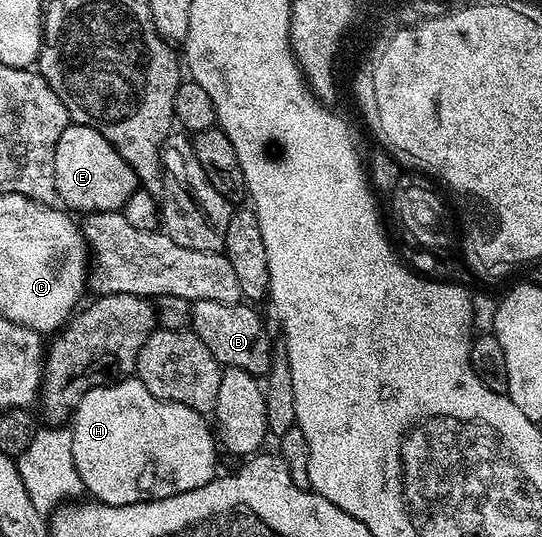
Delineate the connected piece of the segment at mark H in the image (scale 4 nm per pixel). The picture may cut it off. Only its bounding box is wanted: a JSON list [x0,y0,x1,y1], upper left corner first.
[71,377,219,507]

